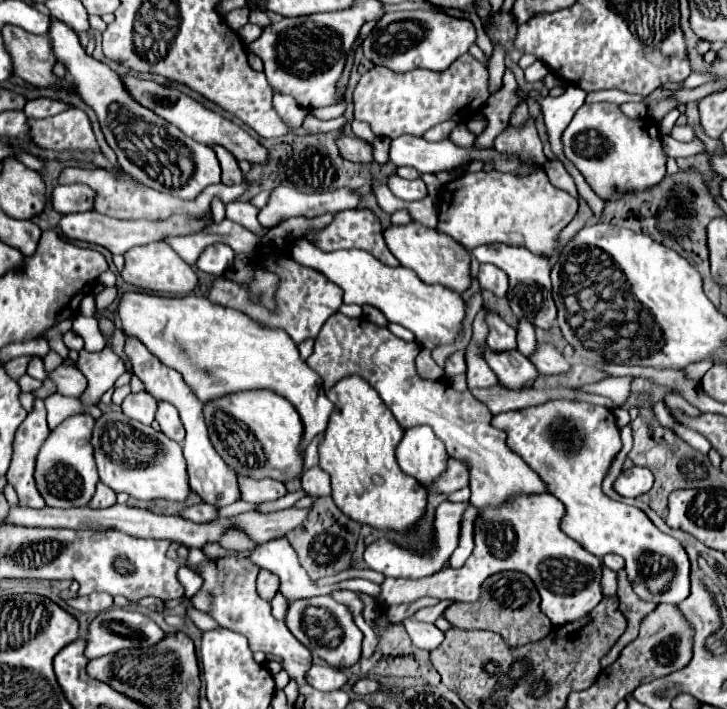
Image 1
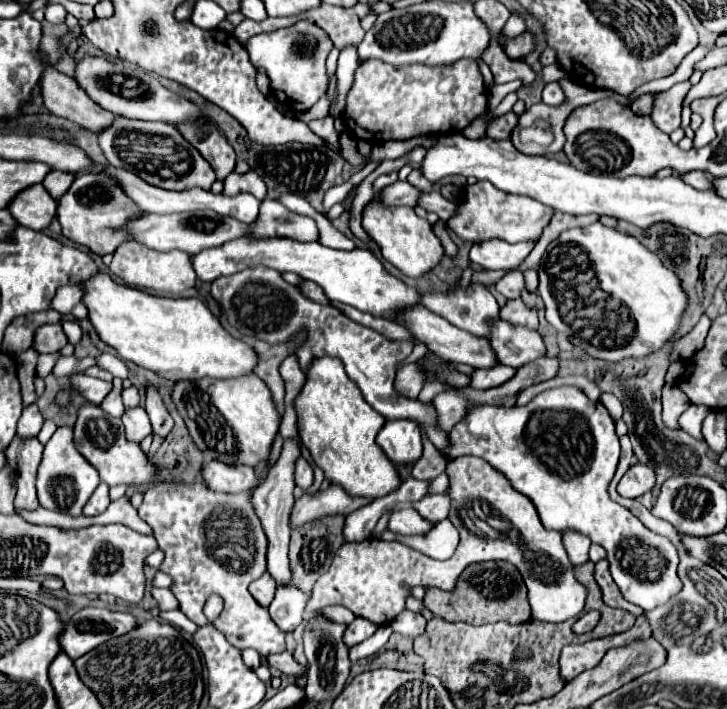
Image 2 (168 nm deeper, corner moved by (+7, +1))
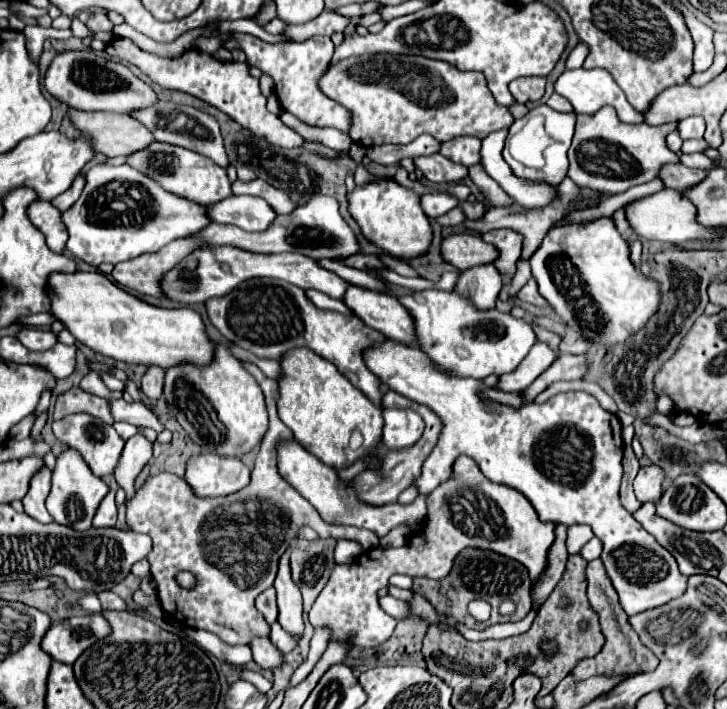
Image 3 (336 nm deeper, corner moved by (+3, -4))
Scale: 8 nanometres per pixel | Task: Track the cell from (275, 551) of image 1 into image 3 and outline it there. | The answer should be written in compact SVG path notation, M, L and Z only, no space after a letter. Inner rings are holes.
M273 623L273 625L271 625L269 641L271 641L271 643L273 643L273 645L283 653L283 655L287 655L287 653L297 645L297 639L291 637L287 631L283 631L279 623Z

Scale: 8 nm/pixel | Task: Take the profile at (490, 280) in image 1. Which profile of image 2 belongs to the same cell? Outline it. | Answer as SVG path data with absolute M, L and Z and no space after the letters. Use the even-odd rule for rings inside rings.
M511 272L511 274L505 274L501 280L497 280L495 290L499 294L503 294L507 300L511 300L511 298L519 298L519 292L521 292L523 286L525 286L523 274L521 272Z

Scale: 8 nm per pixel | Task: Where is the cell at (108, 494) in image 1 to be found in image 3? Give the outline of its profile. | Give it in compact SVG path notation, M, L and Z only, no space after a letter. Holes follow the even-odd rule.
M109 491L105 495L105 499L101 501L95 519L93 519L93 527L115 527L117 521L117 505L115 505L115 491Z

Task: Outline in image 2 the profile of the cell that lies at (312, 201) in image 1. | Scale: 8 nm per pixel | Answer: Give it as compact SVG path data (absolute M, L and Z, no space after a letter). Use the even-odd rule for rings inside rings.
M393 182L379 192L379 202L385 206L417 206L419 190L409 182Z

